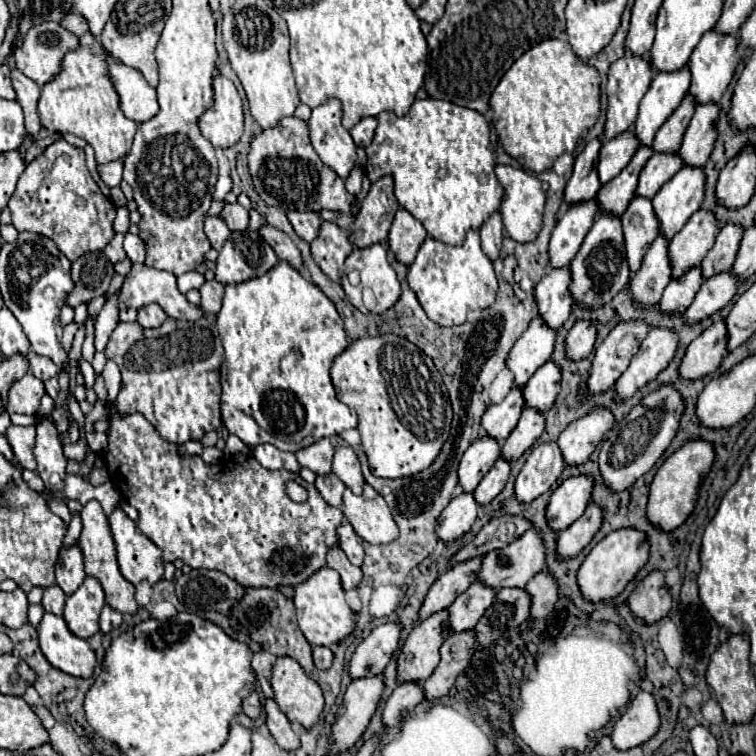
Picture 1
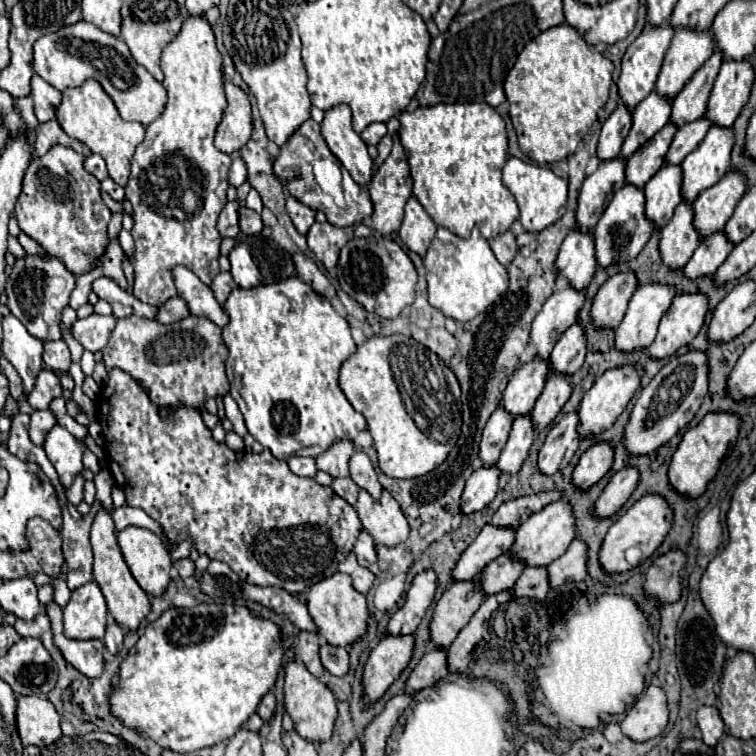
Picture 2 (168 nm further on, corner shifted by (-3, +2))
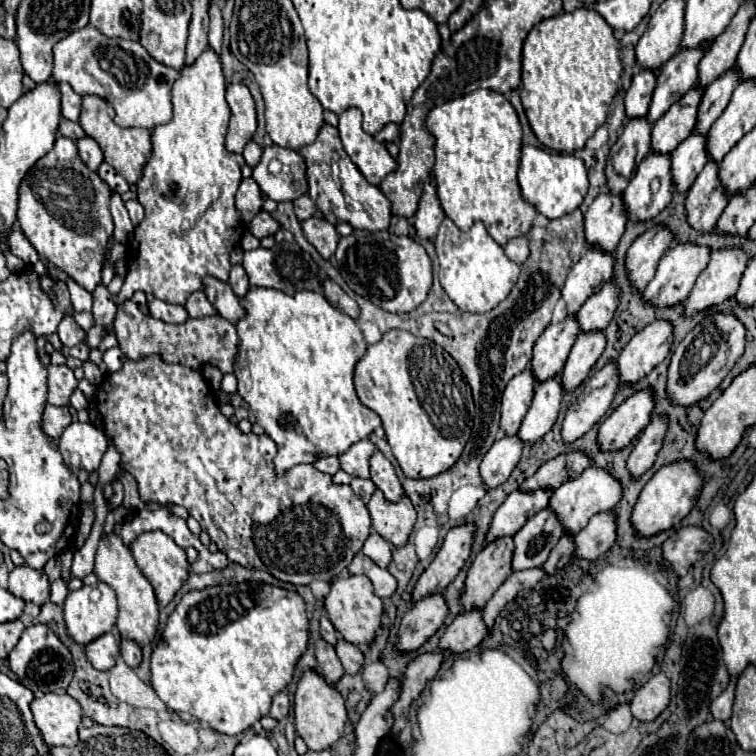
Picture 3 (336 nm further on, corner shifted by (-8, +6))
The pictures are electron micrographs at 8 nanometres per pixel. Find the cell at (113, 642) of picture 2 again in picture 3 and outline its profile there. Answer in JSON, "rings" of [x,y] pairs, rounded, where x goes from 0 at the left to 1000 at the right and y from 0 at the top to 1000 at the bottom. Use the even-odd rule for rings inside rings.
{"rings":[[[157,847],[157,849],[160,849],[160,868],[168,876],[168,881],[173,881],[173,884],[184,881],[187,870],[189,870],[187,857],[179,849],[173,849],[173,847]]]}

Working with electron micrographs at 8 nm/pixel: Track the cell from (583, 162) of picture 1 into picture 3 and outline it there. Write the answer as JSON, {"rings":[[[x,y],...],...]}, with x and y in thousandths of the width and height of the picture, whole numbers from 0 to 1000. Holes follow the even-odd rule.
{"rings":[[[851,90],[837,101],[835,116],[827,127],[827,148],[829,153],[853,153],[858,146],[858,135],[864,127],[864,116],[869,111],[869,95]]]}

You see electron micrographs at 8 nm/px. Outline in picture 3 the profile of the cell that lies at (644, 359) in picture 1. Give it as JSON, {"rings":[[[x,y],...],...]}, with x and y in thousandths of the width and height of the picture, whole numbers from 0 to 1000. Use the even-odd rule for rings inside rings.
{"rings":[[[980,328],[943,333],[938,352],[927,360],[911,394],[906,397],[906,413],[914,418],[925,410],[959,399],[964,392],[972,392],[988,347],[991,336]]]}

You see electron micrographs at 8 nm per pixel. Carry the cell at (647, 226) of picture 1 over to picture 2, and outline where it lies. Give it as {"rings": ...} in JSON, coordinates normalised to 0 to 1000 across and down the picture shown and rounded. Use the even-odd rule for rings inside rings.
{"rings":[[[878,220],[862,238],[852,246],[854,272],[852,283],[865,296],[865,302],[876,302],[892,283],[892,275],[902,267],[899,262],[899,241],[902,225],[899,220]]]}

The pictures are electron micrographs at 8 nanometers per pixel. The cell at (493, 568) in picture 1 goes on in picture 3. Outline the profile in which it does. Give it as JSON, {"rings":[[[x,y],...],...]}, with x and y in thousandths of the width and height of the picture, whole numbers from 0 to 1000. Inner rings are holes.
{"rings":[[[779,616],[774,619],[763,632],[750,635],[747,640],[742,640],[742,646],[737,646],[726,661],[726,669],[739,680],[747,704],[769,704],[769,698],[774,698],[774,693],[779,690],[782,683],[787,683],[790,677],[798,675],[808,675],[811,669],[816,669],[816,664],[821,661],[821,638],[808,630],[800,619],[792,616]]]}

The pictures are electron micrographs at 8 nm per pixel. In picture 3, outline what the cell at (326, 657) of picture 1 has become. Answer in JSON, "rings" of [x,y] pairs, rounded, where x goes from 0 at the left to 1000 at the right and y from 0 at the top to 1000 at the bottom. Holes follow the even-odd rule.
{"rings":[[[448,844],[443,860],[446,860],[446,868],[448,868],[456,889],[459,892],[475,892],[475,886],[480,881],[480,865],[478,865],[478,860],[470,852],[464,852],[464,849],[454,847],[454,844]]]}

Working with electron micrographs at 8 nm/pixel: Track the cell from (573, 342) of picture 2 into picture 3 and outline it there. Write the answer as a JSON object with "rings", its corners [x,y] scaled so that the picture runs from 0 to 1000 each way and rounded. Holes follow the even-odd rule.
{"rings":[[[806,370],[798,376],[792,386],[779,392],[779,397],[774,397],[774,402],[766,407],[763,421],[769,437],[782,439],[803,434],[806,423],[811,421],[811,413],[816,410],[816,402],[819,402],[819,381],[811,370]]]}

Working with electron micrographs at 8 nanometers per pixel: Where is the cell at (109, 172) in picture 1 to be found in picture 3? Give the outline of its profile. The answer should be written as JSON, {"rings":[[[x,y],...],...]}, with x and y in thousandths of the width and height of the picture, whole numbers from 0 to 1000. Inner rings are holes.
{"rings":[[[112,180],[112,183],[99,185],[99,193],[102,193],[104,209],[112,214],[112,220],[115,220],[118,225],[128,225],[131,217],[136,214],[136,201],[134,201],[131,190],[128,190],[123,183]]]}

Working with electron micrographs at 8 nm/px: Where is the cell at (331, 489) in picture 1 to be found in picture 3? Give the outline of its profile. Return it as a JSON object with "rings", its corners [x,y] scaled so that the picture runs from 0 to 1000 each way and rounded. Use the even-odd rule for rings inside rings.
{"rings":[[[467,632],[464,646],[467,646],[467,651],[470,651],[483,667],[491,661],[493,651],[499,648],[499,643],[493,640],[493,635],[480,635],[480,632]]]}

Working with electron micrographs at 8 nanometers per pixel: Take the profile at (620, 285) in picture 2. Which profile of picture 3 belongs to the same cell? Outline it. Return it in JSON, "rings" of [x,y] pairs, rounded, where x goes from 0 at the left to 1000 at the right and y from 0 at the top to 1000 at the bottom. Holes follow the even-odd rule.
{"rings":[[[869,296],[853,304],[829,333],[829,357],[832,370],[843,384],[853,384],[858,370],[866,365],[874,339],[888,328],[890,307],[888,302]]]}

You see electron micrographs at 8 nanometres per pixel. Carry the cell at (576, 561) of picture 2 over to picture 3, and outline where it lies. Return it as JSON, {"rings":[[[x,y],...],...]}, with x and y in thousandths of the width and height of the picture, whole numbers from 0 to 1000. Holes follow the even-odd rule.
{"rings":[[[813,675],[792,677],[779,688],[779,693],[763,706],[763,738],[787,741],[798,730],[803,730],[816,714],[816,680]]]}

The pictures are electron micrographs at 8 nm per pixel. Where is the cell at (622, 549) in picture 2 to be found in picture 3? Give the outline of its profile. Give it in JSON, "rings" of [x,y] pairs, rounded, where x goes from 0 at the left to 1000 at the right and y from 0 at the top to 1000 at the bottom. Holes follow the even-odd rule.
{"rings":[[[898,608],[896,614],[874,616],[864,632],[848,648],[848,656],[837,675],[837,696],[848,709],[861,709],[877,701],[896,696],[922,667],[922,659],[930,646],[930,627],[922,624],[922,616],[914,608]]]}

